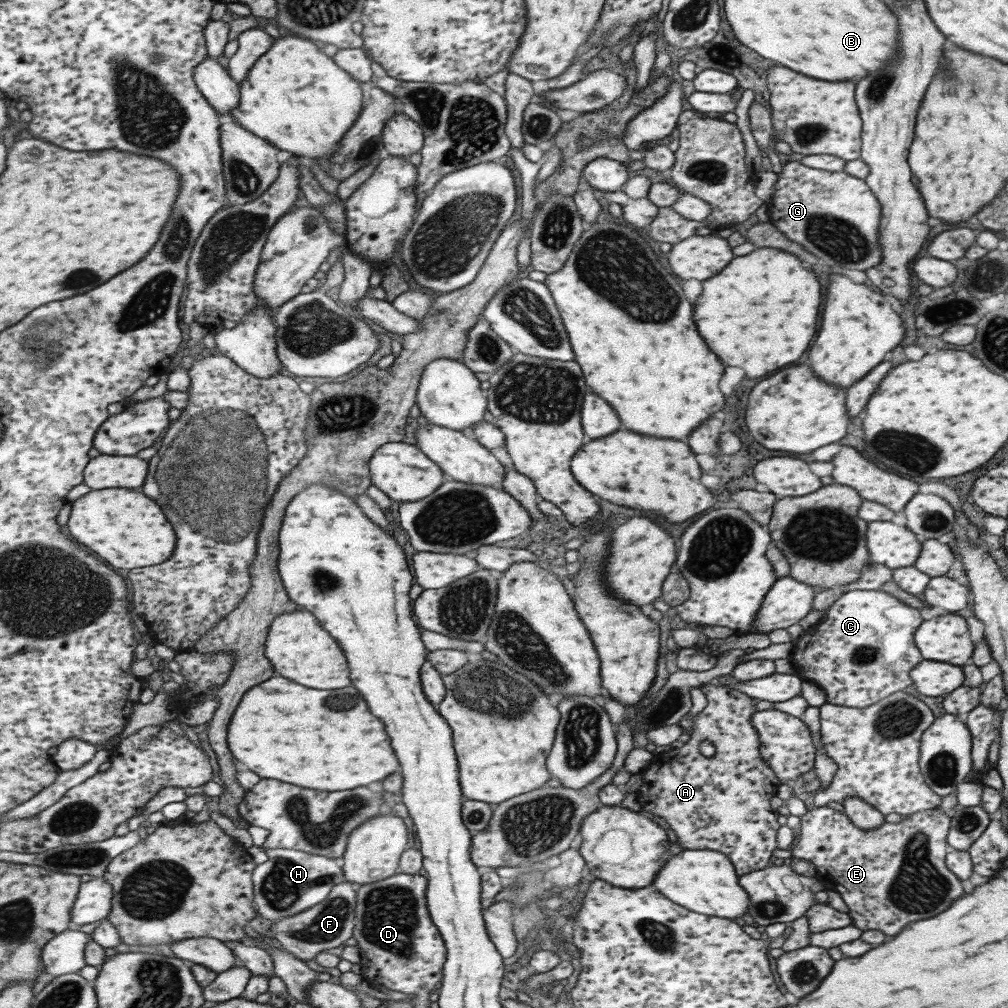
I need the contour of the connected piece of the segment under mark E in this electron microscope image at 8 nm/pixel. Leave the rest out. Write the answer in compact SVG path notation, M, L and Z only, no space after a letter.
M815 806L815 809L807 811L803 816L800 816L800 833L796 837L794 844L791 846L790 853L791 858L799 858L801 860L807 860L815 866L815 877L827 890L833 890L839 894L842 898L845 906L847 906L847 914L850 916L850 920L853 922L852 925L856 926L861 932L864 930L880 930L887 936L895 936L901 932L901 928L909 922L915 922L915 920L921 920L921 918L931 918L943 910L950 908L950 904L961 898L963 893L963 886L961 886L961 880L959 880L946 866L944 863L944 856L951 850L947 844L946 835L949 831L950 818L941 812L940 809L928 809L920 810L920 812L913 814L905 814L907 817L902 819L898 824L888 824L883 822L881 827L873 830L861 830L853 826L851 822L843 812L831 809L826 806Z

